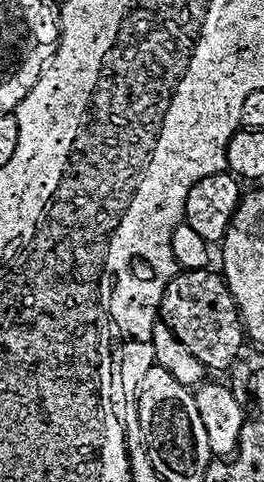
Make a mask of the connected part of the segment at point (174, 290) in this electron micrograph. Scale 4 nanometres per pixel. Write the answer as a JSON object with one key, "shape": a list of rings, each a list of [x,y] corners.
{"shape":[[[208,267],[187,268],[173,275],[161,295],[159,320],[173,331],[175,336],[183,342],[183,346],[187,346],[187,350],[191,350],[191,354],[195,354],[195,358],[199,358],[199,362],[205,364],[206,369],[225,367],[228,369],[240,357],[237,355],[241,352],[241,343],[246,343],[247,333],[239,319],[237,300],[231,294],[224,275],[220,271],[209,271]]]}

